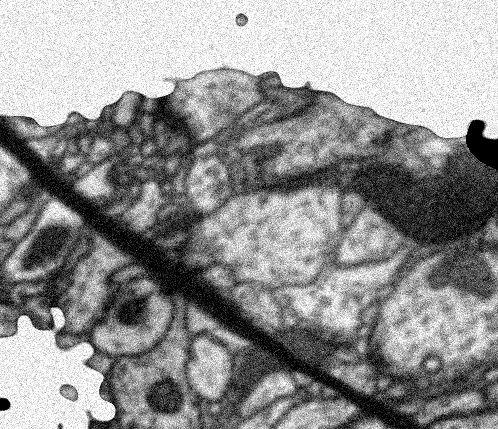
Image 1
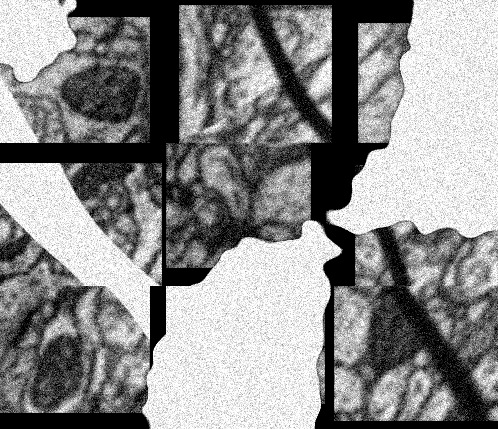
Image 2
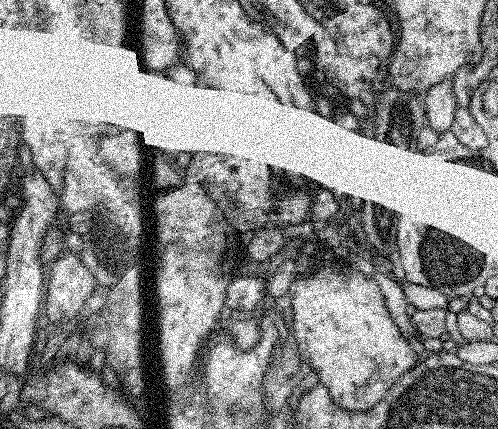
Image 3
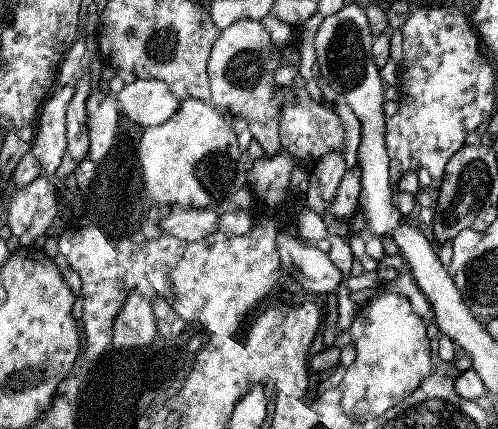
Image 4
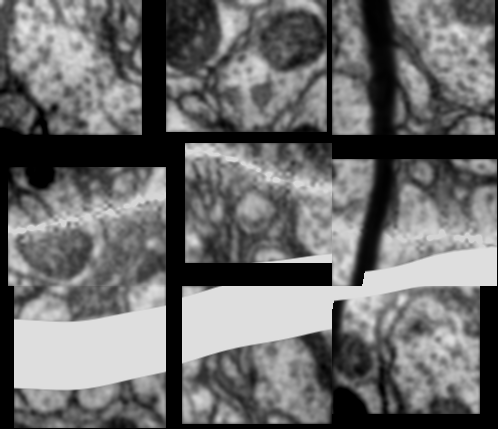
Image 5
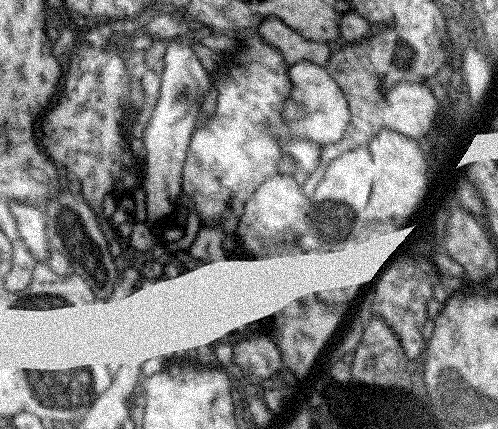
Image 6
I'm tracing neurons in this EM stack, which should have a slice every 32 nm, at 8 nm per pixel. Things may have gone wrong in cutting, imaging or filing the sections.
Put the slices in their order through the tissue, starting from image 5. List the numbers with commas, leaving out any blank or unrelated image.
5, 2, 4, 1, 6, 3

